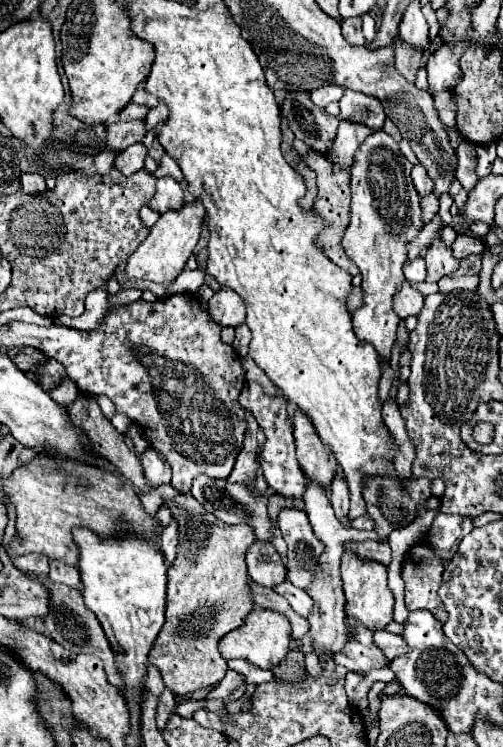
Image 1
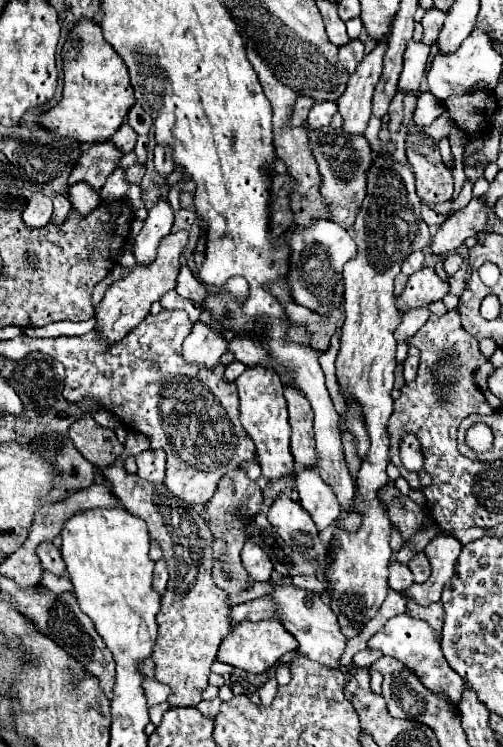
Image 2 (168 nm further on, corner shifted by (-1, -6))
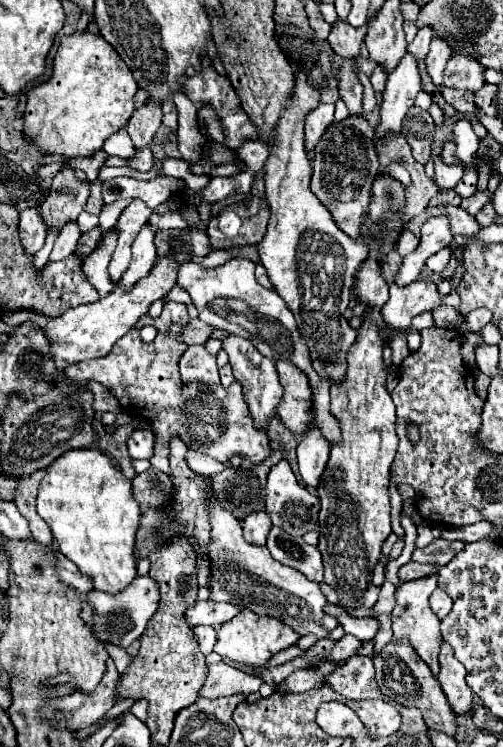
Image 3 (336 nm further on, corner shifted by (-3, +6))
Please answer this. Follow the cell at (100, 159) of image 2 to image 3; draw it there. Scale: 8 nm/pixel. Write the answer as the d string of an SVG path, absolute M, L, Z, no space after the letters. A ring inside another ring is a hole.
M64 168L50 188L50 196L40 204L40 218L44 220L46 232L62 230L66 222L76 222L88 200L90 182L78 180L74 170Z

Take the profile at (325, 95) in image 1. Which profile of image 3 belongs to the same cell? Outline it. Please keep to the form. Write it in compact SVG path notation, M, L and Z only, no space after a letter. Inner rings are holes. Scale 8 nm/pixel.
M320 104L316 110L312 110L306 118L306 152L312 160L312 152L320 140L320 136L326 132L326 128L334 120L334 104Z

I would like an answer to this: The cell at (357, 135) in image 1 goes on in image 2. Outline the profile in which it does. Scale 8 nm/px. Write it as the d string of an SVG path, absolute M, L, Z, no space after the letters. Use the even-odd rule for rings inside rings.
M388 36L376 44L376 48L362 58L356 72L350 74L348 88L338 100L342 114L342 130L350 134L364 134L368 120L372 116L370 102L374 86L380 80L384 68L384 54L388 50Z

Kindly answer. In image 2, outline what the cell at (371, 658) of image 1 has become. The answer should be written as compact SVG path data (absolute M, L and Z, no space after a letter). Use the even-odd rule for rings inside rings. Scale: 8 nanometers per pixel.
M272 578L272 584L276 584L272 598L278 602L278 620L284 624L284 628L298 640L298 652L310 656L310 660L326 666L326 668L340 668L340 658L346 650L346 642L348 638L342 634L338 618L334 616L334 612L330 610L328 604L324 604L324 600L316 598L312 602L312 606L308 608L304 598L306 598L306 590L298 590L294 586L290 586L288 578Z

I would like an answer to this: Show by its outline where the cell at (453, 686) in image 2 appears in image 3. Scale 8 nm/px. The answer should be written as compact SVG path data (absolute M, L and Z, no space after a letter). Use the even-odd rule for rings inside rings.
M334 604L324 606L324 612L338 620L344 634L352 634L358 640L370 640L378 632L376 618L356 618L356 616L350 616L350 612L346 608L340 608L340 606L334 606Z

